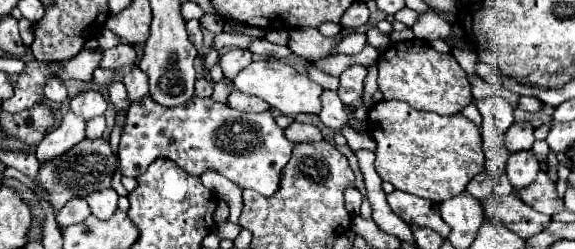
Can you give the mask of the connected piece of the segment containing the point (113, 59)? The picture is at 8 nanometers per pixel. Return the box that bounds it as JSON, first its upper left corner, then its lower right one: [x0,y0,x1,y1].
[100,44,136,70]

